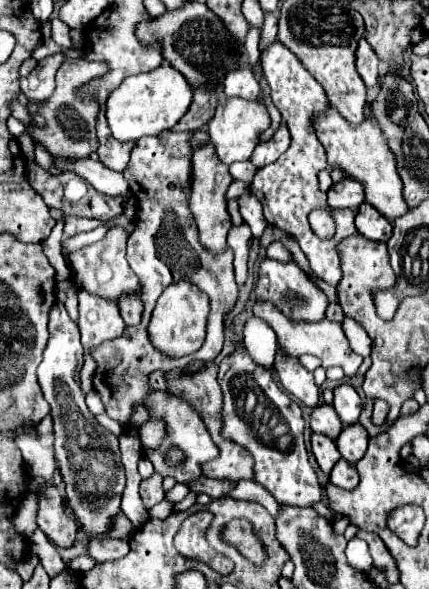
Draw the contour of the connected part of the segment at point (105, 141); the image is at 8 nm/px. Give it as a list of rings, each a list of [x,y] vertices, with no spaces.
[[[99,114],[97,118],[97,140],[99,140],[99,148],[97,148],[99,160],[107,168],[115,172],[123,172],[135,142],[115,142],[115,138],[111,138],[111,132],[107,130],[107,120],[103,118],[103,114]]]

